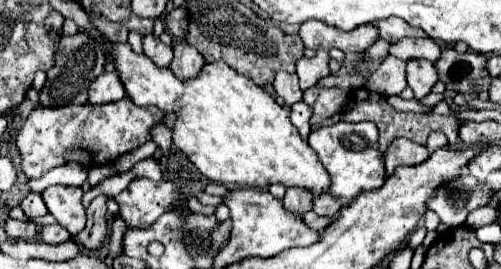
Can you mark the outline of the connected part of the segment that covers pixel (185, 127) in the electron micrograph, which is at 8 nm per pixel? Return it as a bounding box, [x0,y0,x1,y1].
[111,43,329,195]

